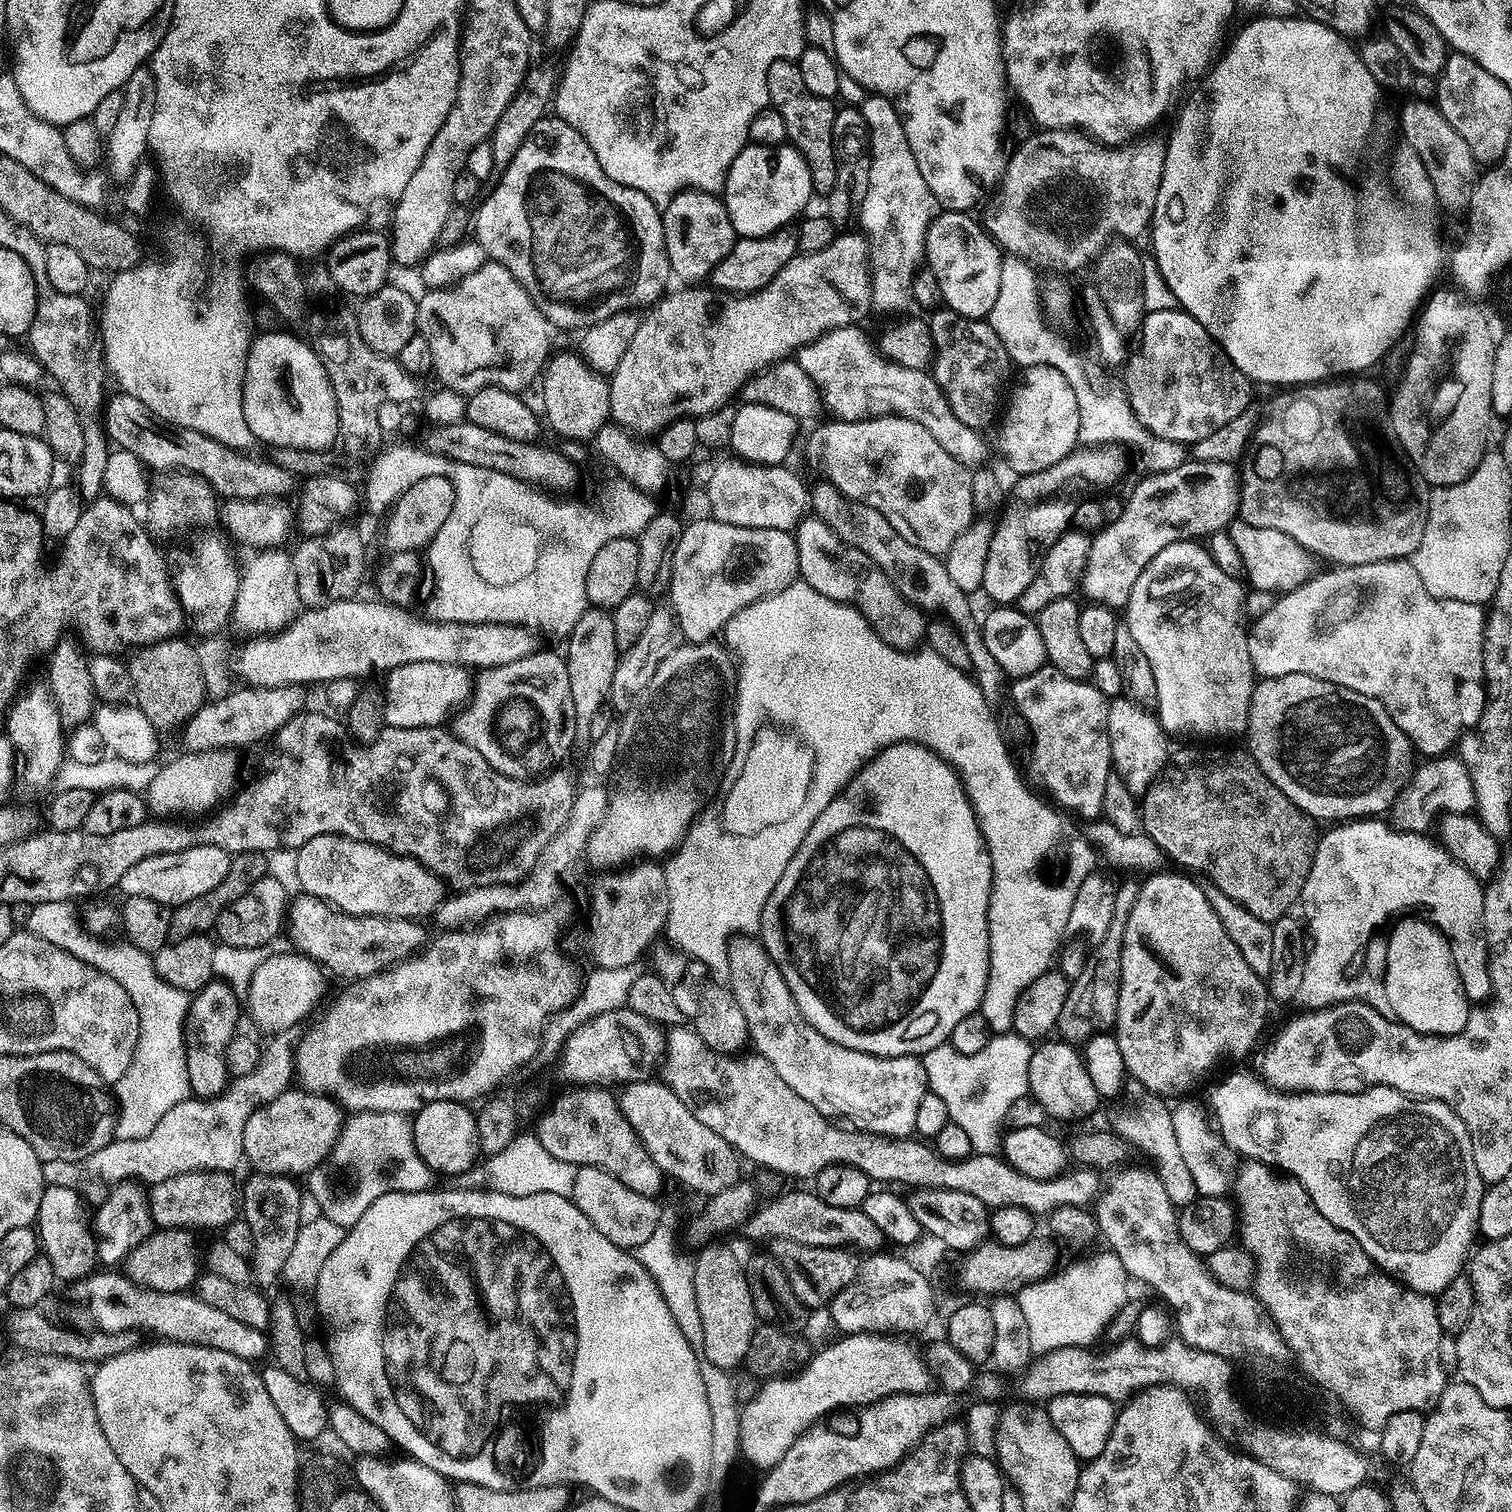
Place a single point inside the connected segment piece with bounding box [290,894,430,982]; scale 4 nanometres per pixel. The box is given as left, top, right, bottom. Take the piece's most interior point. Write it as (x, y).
(353, 947)

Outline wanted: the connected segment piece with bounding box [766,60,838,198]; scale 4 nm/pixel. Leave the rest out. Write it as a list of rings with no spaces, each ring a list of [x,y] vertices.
[[[779,60],[774,62],[774,66],[770,66],[766,74],[766,86],[770,107],[782,114],[782,122],[786,122],[787,143],[804,155],[804,161],[810,170],[813,193],[820,198],[828,197],[834,190],[838,163],[838,141],[834,138],[837,105],[831,99],[812,94],[802,79],[799,63],[791,60]]]

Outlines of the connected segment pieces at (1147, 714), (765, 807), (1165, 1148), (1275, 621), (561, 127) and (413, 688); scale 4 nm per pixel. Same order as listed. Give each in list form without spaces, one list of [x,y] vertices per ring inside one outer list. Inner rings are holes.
[[[1116,698],[1109,703],[1107,712],[1107,734],[1111,746],[1113,771],[1116,771],[1128,788],[1142,796],[1162,772],[1164,760],[1170,746],[1159,719],[1151,709],[1135,704],[1127,698]]]
[[[803,582],[786,586],[786,590],[782,590],[778,594],[767,596],[738,610],[738,614],[734,614],[734,618],[730,618],[730,622],[724,628],[722,640],[727,651],[731,655],[732,652],[736,655],[734,723],[736,747],[739,755],[741,757],[744,755],[740,769],[731,777],[732,781],[736,783],[736,788],[732,788],[732,796],[728,796],[728,812],[724,812],[724,832],[728,832],[728,836],[756,836],[756,832],[772,832],[772,836],[780,836],[780,860],[792,860],[796,857],[796,851],[800,848],[801,842],[806,838],[808,825],[815,822],[818,814],[822,814],[822,810],[826,810],[826,806],[830,806],[832,799],[860,773],[865,764],[872,761],[882,749],[889,748],[891,744],[921,744],[941,756],[949,766],[956,769],[960,783],[964,785],[964,791],[967,792],[968,800],[972,803],[972,809],[976,811],[976,820],[980,823],[980,832],[984,836],[984,846],[992,859],[992,882],[998,882],[998,886],[1002,890],[1016,890],[1016,884],[1014,882],[1008,884],[1006,880],[1012,876],[1018,876],[1018,872],[1020,872],[1020,876],[1024,876],[1022,878],[1024,886],[1018,886],[1018,890],[1020,890],[1018,898],[1022,896],[1020,900],[1024,904],[1022,914],[1030,914],[1030,916],[1040,914],[1042,918],[1034,918],[1034,920],[1044,922],[1044,928],[1048,928],[1046,924],[1052,924],[1052,928],[1056,926],[1056,932],[1065,930],[1070,919],[1070,912],[1077,909],[1075,900],[1078,898],[1079,887],[1097,867],[1095,864],[1096,858],[1098,862],[1098,852],[1090,845],[1087,835],[1081,829],[1080,832],[1076,828],[1068,829],[1067,822],[1058,814],[1060,812],[1055,807],[1052,809],[1043,804],[1035,796],[1036,792],[1026,783],[1025,777],[1022,778],[1016,773],[1016,764],[1012,761],[1007,746],[1000,744],[1000,728],[996,725],[996,716],[992,713],[992,708],[988,705],[983,690],[968,677],[969,673],[965,669],[950,666],[950,662],[946,662],[946,658],[938,658],[938,654],[934,654],[932,649],[927,646],[921,647],[919,650],[905,650],[888,644],[872,629],[868,619],[851,604],[840,604],[836,600],[826,598],[826,594],[818,594],[818,590],[814,590]]]
[[[1154,1092],[1149,1093],[1138,1097],[1136,1105],[1121,1114],[1118,1135],[1132,1144],[1137,1151],[1142,1150],[1154,1160],[1156,1174],[1160,1177],[1162,1186],[1165,1187],[1172,1204],[1177,1208],[1185,1208],[1198,1198],[1196,1188],[1177,1145],[1171,1120],[1171,1109],[1167,1105],[1164,1106],[1163,1100],[1158,1097],[1161,1095]]]
[[[1383,560],[1382,562],[1370,562],[1369,564],[1345,564],[1332,566],[1329,572],[1313,575],[1302,586],[1298,586],[1292,592],[1286,592],[1275,597],[1276,600],[1256,620],[1256,625],[1248,632],[1248,649],[1250,650],[1250,662],[1257,677],[1285,676],[1286,674],[1310,674],[1314,678],[1322,678],[1326,682],[1334,682],[1338,686],[1346,686],[1346,690],[1354,690],[1358,694],[1366,694],[1382,706],[1394,718],[1398,730],[1402,730],[1412,740],[1413,745],[1421,757],[1435,758],[1451,753],[1461,742],[1461,737],[1473,729],[1480,720],[1486,703],[1486,696],[1480,692],[1480,641],[1484,639],[1484,623],[1486,612],[1479,603],[1439,600],[1426,590],[1422,578],[1414,566],[1407,560]],[[1380,616],[1392,616],[1392,628],[1388,632],[1376,632],[1380,628]]]
[[[555,114],[545,116],[543,120],[536,123],[534,130],[526,138],[526,142],[522,142],[518,154],[514,154],[510,166],[503,169],[499,176],[500,185],[488,197],[485,195],[479,201],[480,209],[476,212],[474,240],[481,244],[489,261],[506,266],[510,270],[510,274],[514,274],[514,278],[518,278],[518,282],[524,287],[526,294],[530,294],[530,298],[538,306],[538,310],[542,310],[542,314],[548,319],[549,324],[557,329],[580,328],[579,330],[587,330],[593,324],[602,322],[619,312],[641,309],[642,304],[655,305],[665,295],[664,287],[667,286],[668,276],[671,277],[673,271],[666,254],[664,217],[661,209],[657,208],[656,203],[646,194],[642,194],[630,186],[622,186],[618,182],[614,182],[614,178],[610,178],[606,174],[606,170],[602,170],[602,166],[598,166],[598,158],[594,154],[594,150],[590,150],[586,138],[582,138],[582,134],[578,130],[574,130],[574,126],[570,126]]]
[[[410,662],[392,668],[384,677],[384,721],[394,728],[441,727],[459,704],[468,700],[469,669],[459,664]]]

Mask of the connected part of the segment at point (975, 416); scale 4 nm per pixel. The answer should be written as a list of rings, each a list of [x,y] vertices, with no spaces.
[[[938,308],[929,315],[928,321],[933,347],[930,375],[950,404],[954,416],[970,429],[983,431],[984,427],[997,421],[1004,400],[1002,390],[1010,376],[1010,370],[1012,371],[1009,352],[985,319],[974,320],[960,316],[949,308]]]

